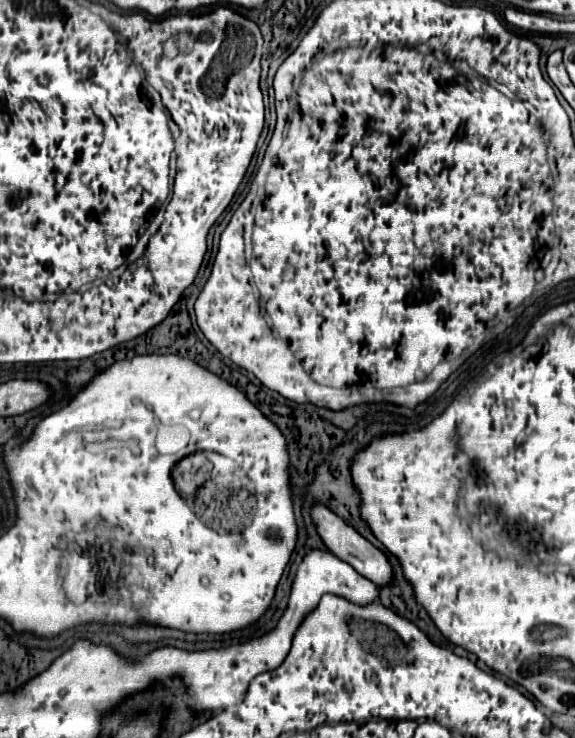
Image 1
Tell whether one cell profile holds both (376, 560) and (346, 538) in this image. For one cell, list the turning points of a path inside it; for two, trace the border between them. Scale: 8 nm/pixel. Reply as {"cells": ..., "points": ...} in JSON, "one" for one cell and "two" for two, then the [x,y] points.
{"cells":"one","points":[[361,548]]}

